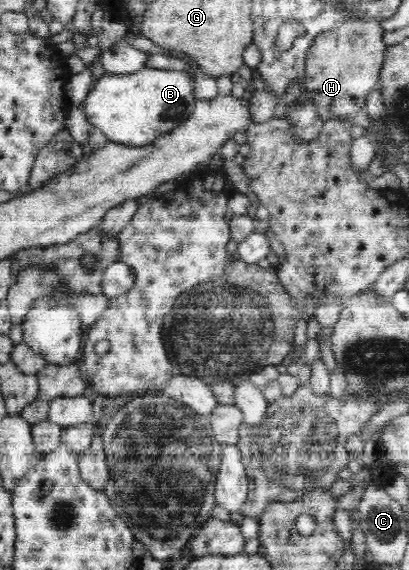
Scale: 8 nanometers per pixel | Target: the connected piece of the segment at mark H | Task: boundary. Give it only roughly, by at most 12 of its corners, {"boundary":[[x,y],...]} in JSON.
{"boundary":[[378,20],[318,34],[302,88],[324,123],[352,121],[387,44]]}

